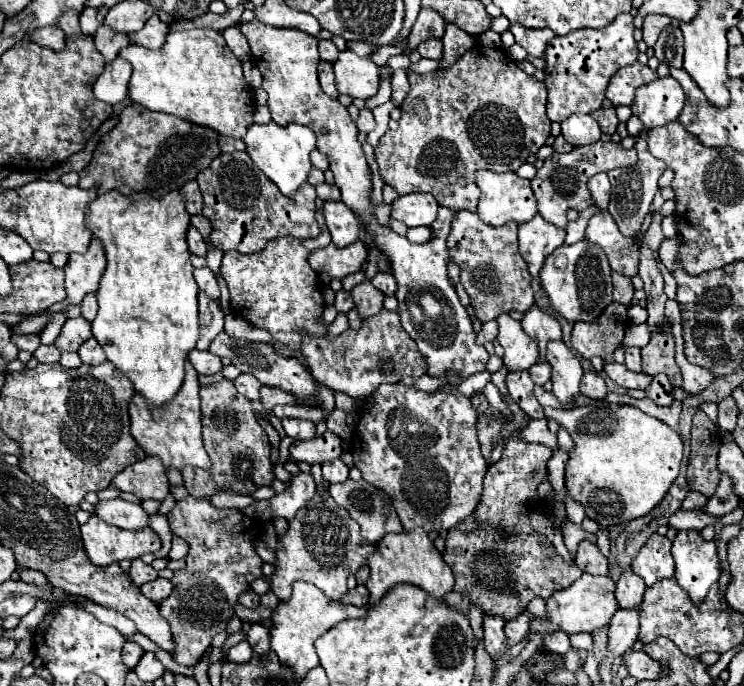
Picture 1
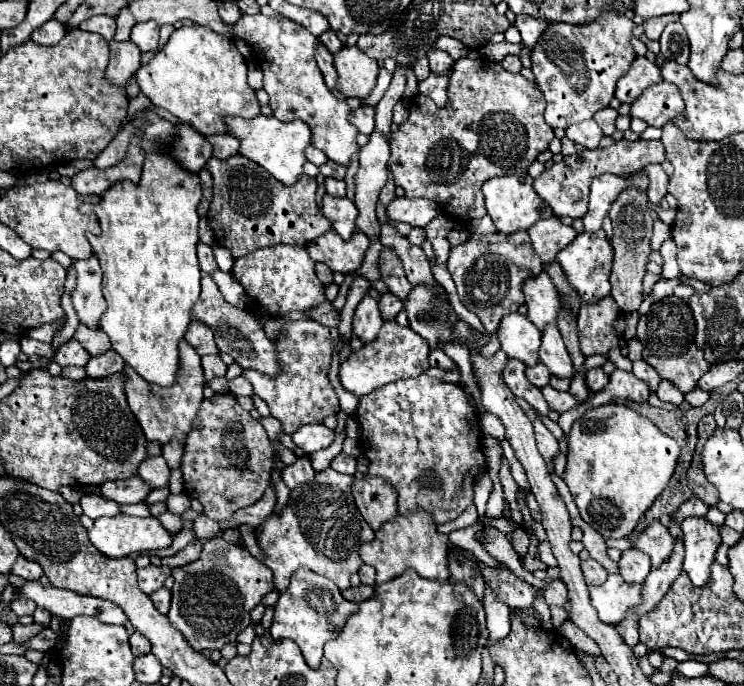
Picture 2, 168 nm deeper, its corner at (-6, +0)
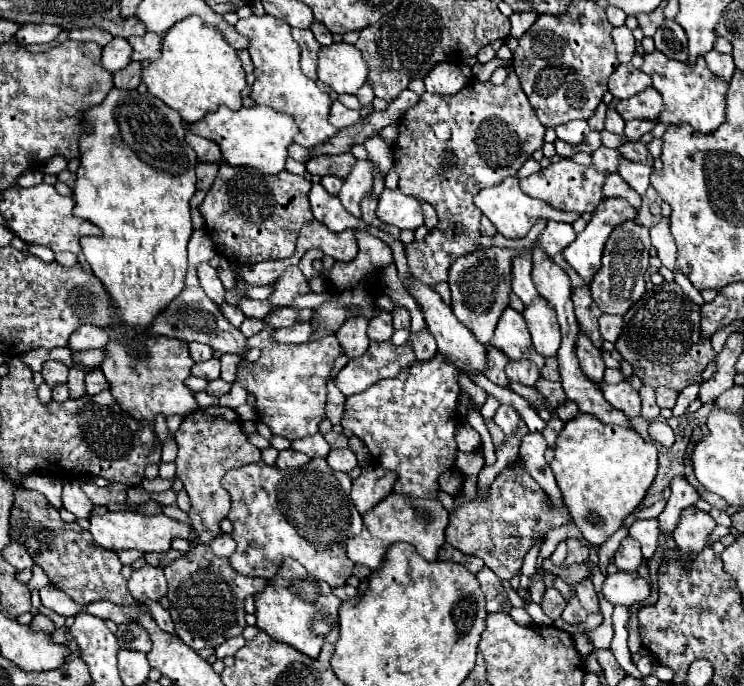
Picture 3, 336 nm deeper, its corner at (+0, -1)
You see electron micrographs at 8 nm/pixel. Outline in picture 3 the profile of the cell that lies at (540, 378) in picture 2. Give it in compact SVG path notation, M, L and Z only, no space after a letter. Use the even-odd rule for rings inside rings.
M509 360L509 364L505 366L505 374L509 380L521 382L525 386L533 386L539 378L539 370L531 360Z

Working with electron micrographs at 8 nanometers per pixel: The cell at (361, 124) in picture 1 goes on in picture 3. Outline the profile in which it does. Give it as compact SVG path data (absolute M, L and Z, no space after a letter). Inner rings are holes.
M335 100L331 104L331 112L329 112L329 124L333 124L335 128L347 128L349 124L355 124L361 118L359 110L349 110L345 108L339 100Z

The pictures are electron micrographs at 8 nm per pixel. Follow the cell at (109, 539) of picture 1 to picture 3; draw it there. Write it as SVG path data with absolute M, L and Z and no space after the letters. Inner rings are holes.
M107 512L103 516L91 516L91 528L95 544L107 550L139 550L139 552L167 552L171 548L173 538L185 538L193 542L197 532L193 532L187 524L167 518L165 514L141 514L141 512Z

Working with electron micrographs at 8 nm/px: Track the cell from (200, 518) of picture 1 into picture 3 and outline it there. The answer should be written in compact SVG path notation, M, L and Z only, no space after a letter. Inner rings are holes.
M209 546L189 548L187 554L163 568L169 582L169 602L171 618L175 622L177 636L193 650L217 648L227 638L241 636L245 624L245 596L263 592L267 586L265 578L247 578L231 572L227 558L219 558Z

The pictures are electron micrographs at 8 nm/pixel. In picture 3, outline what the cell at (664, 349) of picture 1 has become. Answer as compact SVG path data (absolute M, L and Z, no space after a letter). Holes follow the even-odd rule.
M663 282L647 290L623 316L623 330L615 342L643 384L651 388L669 386L681 392L689 384L703 382L703 370L715 360L711 342L701 336L699 306L683 294L675 282Z

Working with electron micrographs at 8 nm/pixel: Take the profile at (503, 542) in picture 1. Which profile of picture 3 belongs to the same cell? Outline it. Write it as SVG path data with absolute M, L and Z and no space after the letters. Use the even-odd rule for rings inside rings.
M551 587L546 589L540 605L551 620L557 620L565 608L565 600L558 590Z

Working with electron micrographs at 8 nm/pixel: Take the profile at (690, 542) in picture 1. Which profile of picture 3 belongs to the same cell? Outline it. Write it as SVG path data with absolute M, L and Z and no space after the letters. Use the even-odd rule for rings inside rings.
M691 506L681 512L679 524L673 532L673 538L677 542L677 548L685 556L697 554L705 546L709 546L707 536L711 534L713 528L715 528L715 520L707 512L699 510L697 506Z

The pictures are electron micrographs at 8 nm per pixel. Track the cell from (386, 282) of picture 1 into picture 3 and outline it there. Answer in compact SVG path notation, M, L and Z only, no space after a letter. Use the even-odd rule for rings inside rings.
M385 310L379 316L375 316L369 322L369 328L367 328L369 340L373 340L373 342L387 342L387 340L391 340L391 334L393 334L391 320L393 320L391 314L385 312Z

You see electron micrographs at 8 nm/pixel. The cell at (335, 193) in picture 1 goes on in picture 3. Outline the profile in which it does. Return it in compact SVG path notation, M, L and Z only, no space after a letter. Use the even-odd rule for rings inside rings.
M323 176L321 184L325 186L325 190L327 190L329 194L339 194L339 190L341 190L341 186L343 186L343 178L337 178L337 176Z

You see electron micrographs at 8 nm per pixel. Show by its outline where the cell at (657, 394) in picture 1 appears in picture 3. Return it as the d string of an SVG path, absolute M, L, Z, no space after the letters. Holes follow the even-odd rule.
M665 386L657 388L657 404L659 404L659 408L673 408L675 402L677 402L677 392L675 390L665 388Z

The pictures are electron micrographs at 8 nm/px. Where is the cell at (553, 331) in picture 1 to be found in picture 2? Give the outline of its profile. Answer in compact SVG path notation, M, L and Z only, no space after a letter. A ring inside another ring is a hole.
M541 273L537 279L525 281L525 303L527 303L527 319L537 325L541 331L547 323L557 325L557 315L561 311L561 301L557 295L555 285L551 283L549 275Z

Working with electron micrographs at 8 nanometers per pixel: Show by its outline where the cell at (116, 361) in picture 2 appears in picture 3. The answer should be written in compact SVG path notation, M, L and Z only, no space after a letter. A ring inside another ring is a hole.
M99 368L93 370L93 372L89 372L85 376L85 384L87 384L87 394L89 396L95 396L95 394L99 394L99 392L103 392L103 390L109 388L109 384L107 384L103 372L99 372Z

